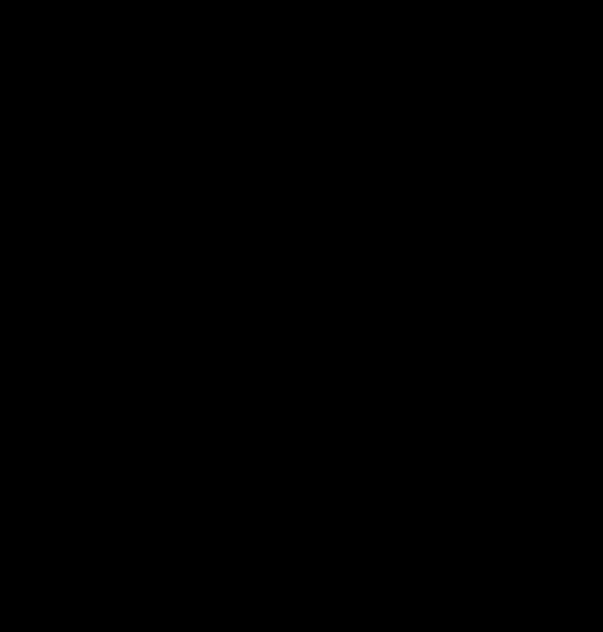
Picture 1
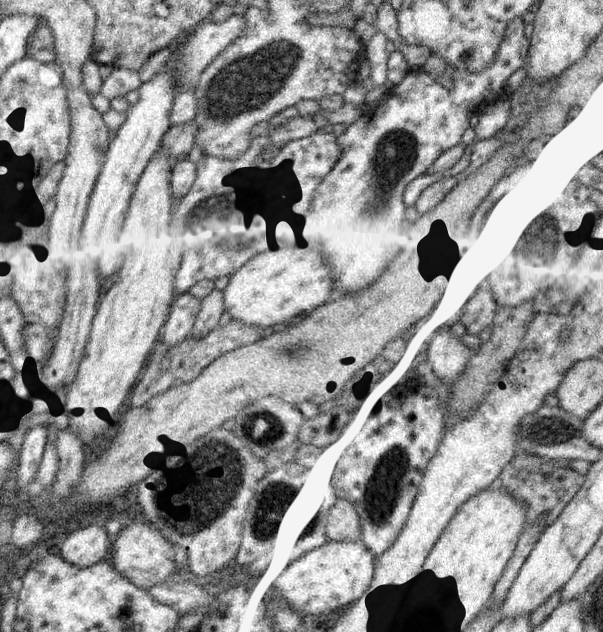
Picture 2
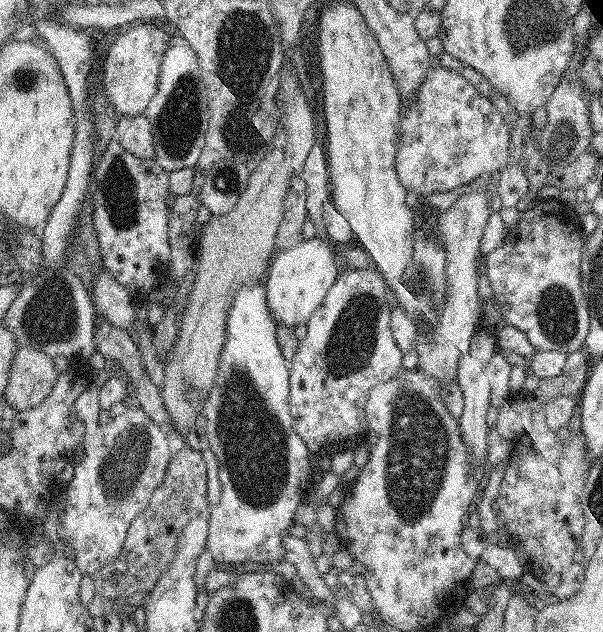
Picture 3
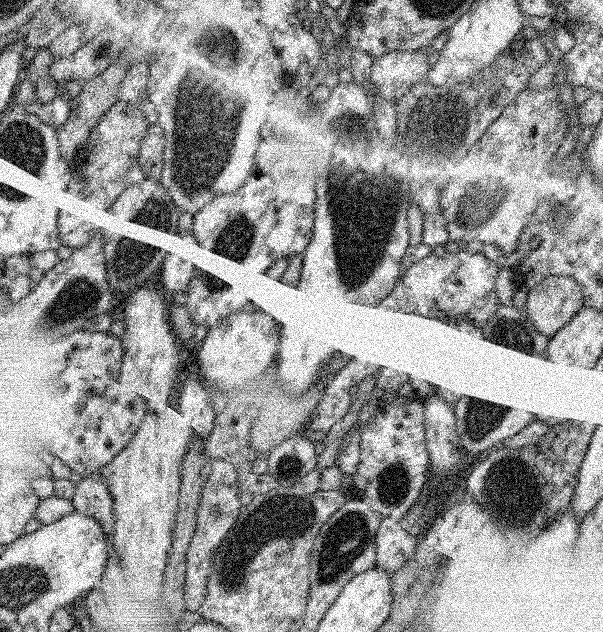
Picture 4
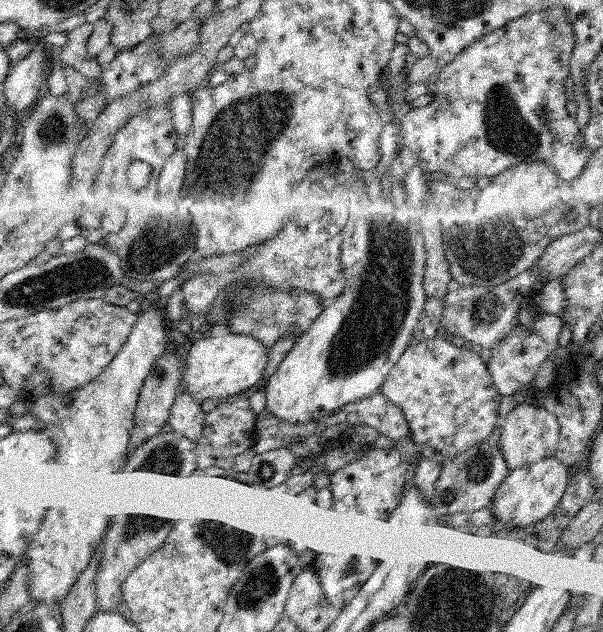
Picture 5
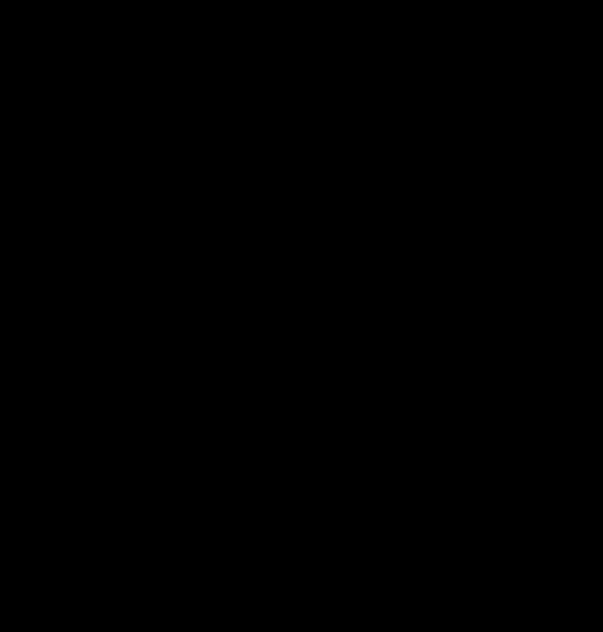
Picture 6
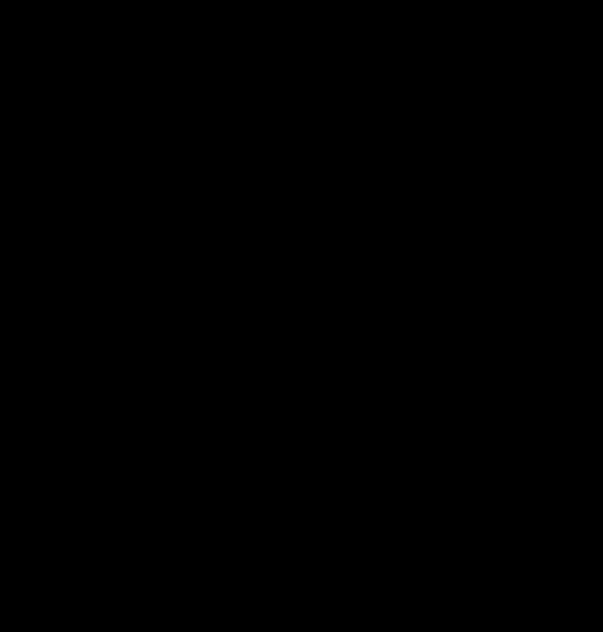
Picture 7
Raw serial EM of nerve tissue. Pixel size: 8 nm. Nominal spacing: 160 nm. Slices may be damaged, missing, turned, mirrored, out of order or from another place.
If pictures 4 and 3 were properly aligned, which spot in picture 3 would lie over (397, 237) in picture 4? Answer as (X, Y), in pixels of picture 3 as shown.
(200, 393)

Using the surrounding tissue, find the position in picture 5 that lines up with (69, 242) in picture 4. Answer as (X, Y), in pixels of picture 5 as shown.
(102, 218)

